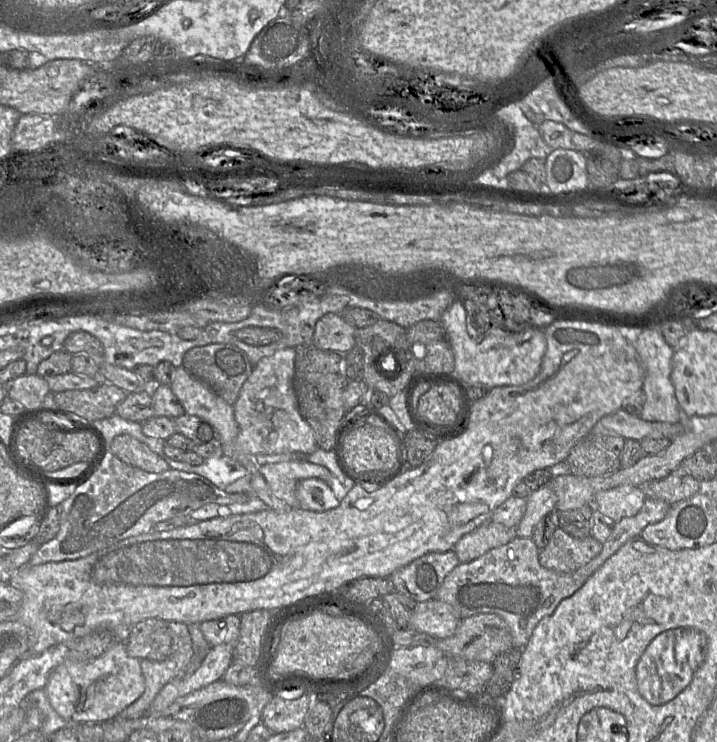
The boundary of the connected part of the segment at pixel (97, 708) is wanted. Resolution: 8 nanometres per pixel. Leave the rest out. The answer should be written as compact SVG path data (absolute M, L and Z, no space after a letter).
M117 642L92 661L65 661L50 674L44 690L52 708L65 720L100 722L114 718L144 689L141 660L127 654L125 642Z

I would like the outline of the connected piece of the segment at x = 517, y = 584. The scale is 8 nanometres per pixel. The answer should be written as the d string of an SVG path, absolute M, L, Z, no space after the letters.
M646 498L639 512L632 516L616 522L608 540L602 545L602 549L597 557L585 566L570 573L555 572L544 568L539 562L540 551L533 540L528 538L516 537L509 543L494 548L470 562L460 562L444 579L440 586L436 598L453 607L460 619L481 614L490 613L502 618L508 626L512 636L513 646L523 648L528 643L537 624L546 616L553 614L558 604L572 596L580 589L585 582L625 543L639 537L642 530L653 523L661 521L670 511L671 504L666 501Z

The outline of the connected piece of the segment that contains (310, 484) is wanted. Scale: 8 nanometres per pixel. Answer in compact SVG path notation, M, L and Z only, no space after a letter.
M318 478L300 480L296 486L296 497L301 509L314 512L331 510L341 502L331 487Z

